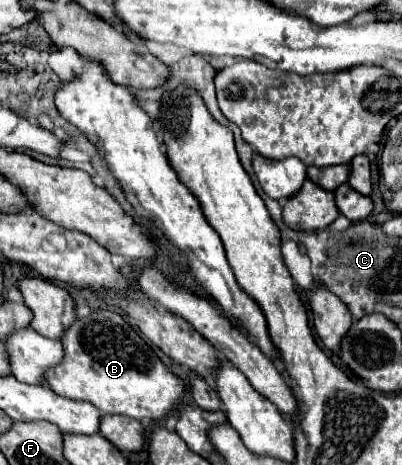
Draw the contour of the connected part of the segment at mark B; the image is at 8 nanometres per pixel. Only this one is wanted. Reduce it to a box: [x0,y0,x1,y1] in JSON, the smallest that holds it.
[44,311,184,421]

